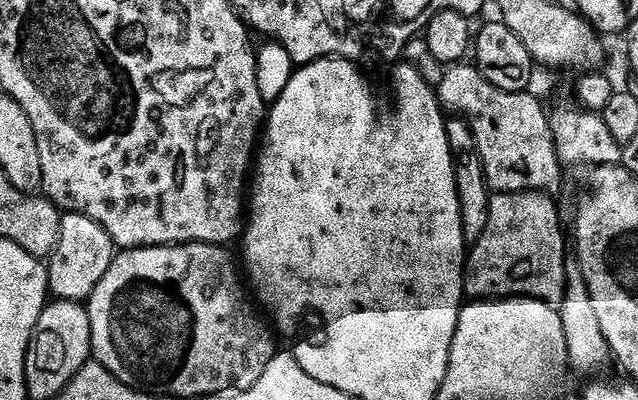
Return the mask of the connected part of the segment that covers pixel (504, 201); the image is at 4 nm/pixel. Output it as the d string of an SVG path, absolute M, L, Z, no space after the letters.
M500 192L492 195L489 206L489 226L485 234L470 245L463 269L463 291L472 301L526 296L528 300L544 300L558 306L567 289L569 244L563 241L563 224L559 221L559 208L551 204L546 192Z

